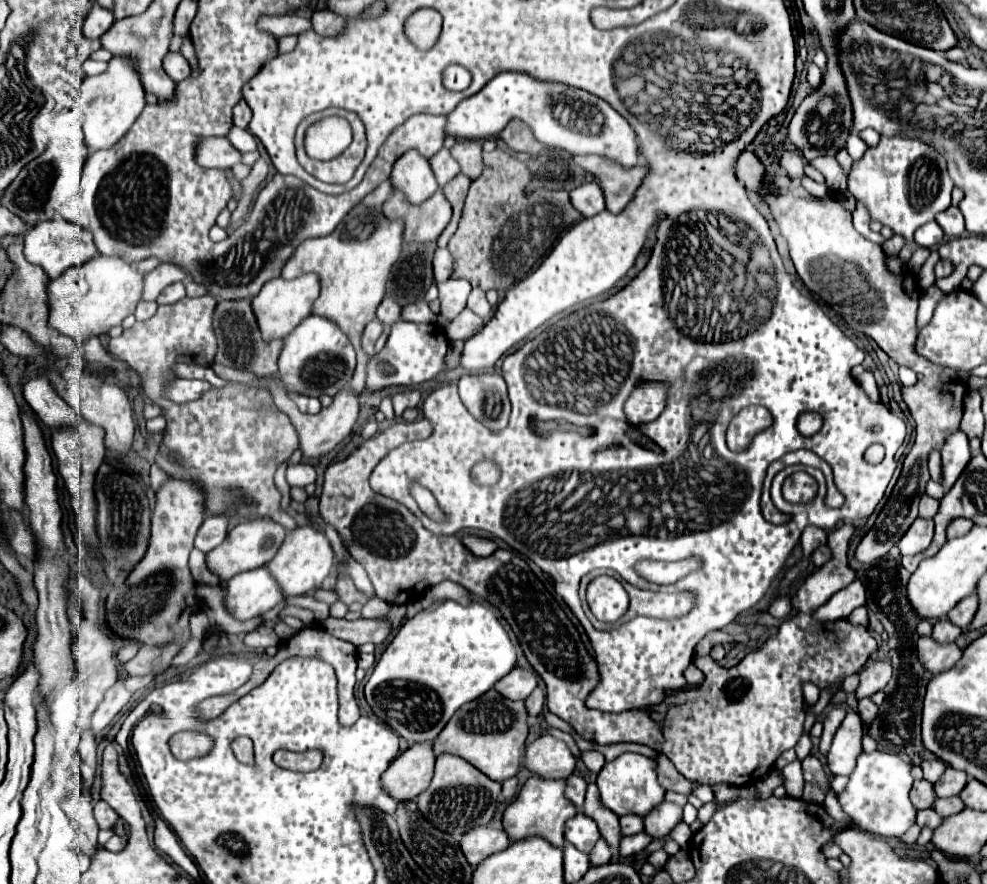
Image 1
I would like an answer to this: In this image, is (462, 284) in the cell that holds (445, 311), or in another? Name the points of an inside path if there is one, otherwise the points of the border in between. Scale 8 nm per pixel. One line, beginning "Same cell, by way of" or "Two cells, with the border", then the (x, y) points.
Same cell, by way of (449, 297)

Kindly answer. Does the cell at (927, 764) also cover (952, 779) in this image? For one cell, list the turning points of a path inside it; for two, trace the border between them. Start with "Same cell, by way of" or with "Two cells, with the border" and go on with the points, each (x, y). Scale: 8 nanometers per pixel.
Two cells, with the border (934, 784), (936, 783), (936, 781), (938, 781), (940, 777), (942, 777), (947, 765)

